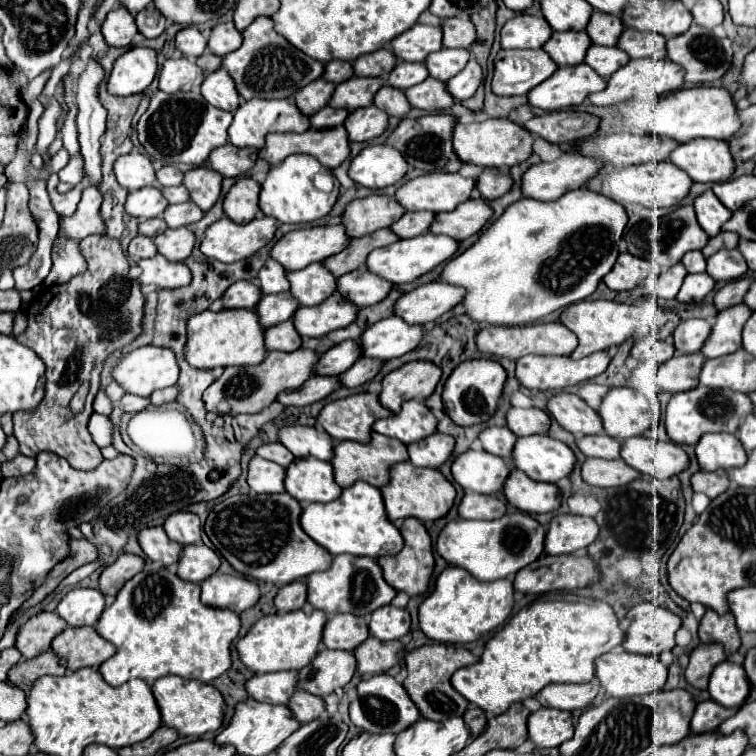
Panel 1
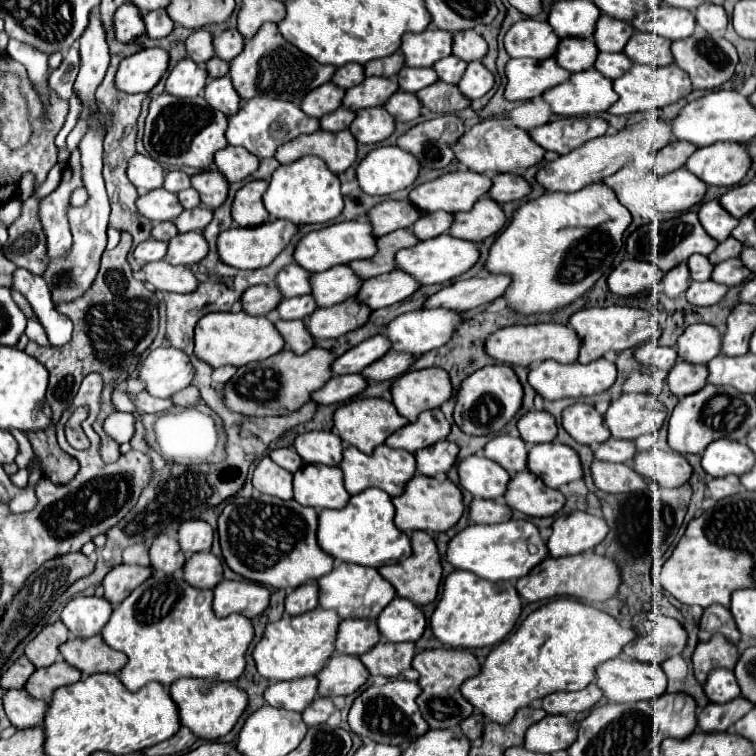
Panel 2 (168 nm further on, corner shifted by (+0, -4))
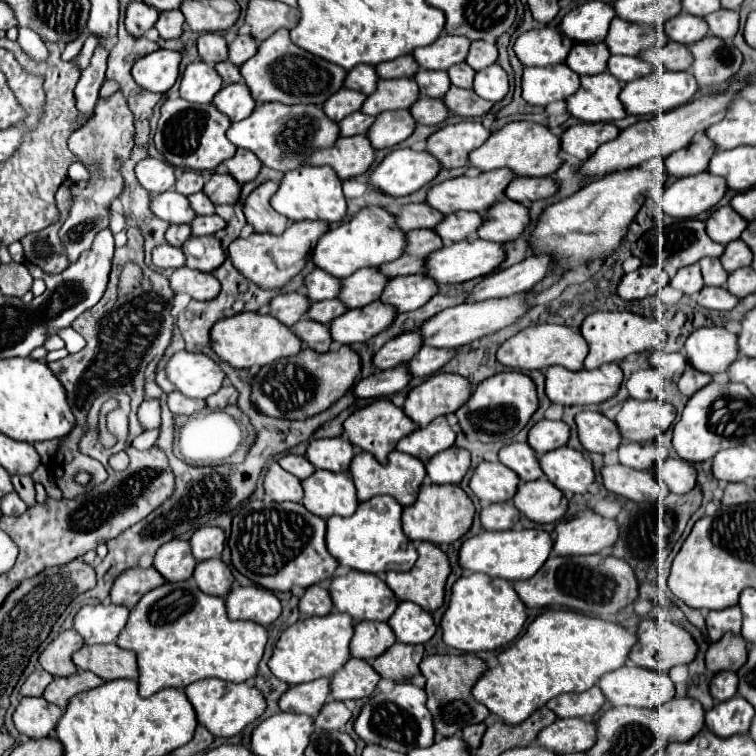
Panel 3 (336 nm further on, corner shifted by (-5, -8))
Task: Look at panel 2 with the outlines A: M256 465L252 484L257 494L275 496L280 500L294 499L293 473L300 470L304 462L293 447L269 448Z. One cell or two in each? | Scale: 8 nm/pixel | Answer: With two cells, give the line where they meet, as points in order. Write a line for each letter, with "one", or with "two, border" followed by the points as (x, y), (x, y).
A: two, border (267, 453), (278, 465), (292, 473)

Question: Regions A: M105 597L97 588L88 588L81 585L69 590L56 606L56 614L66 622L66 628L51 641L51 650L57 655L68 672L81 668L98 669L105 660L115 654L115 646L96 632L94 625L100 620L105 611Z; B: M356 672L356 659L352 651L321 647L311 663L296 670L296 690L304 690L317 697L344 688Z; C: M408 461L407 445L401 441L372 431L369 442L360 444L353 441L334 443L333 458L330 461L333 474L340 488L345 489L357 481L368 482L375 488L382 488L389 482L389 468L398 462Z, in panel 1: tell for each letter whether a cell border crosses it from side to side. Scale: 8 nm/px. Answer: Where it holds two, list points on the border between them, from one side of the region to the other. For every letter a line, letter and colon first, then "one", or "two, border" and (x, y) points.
A: two, border (66, 625), (80, 626), (93, 626)
B: one
C: one

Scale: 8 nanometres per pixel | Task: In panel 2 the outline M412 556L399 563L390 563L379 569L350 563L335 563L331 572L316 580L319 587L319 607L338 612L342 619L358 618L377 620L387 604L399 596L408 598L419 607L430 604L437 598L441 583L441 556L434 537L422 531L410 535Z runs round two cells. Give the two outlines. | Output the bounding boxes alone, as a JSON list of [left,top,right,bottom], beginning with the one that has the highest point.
[[378,531,441,607],[316,563,397,620]]

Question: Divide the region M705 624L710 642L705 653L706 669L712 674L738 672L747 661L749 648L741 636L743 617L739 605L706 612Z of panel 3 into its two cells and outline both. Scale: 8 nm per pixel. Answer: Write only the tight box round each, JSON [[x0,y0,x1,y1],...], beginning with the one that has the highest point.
[[705,605,743,642],[705,632,749,674]]

